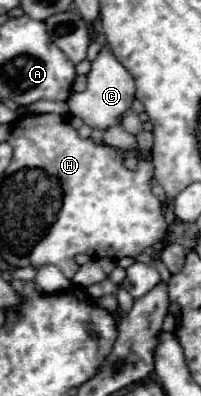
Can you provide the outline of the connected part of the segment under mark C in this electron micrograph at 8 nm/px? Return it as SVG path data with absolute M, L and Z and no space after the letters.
M104 48L98 58L92 62L92 70L88 74L88 86L84 92L70 96L68 106L70 112L78 118L82 118L82 122L90 128L100 128L100 130L108 130L112 126L116 126L122 116L132 108L134 102L134 78L128 74L128 70L116 60L116 56L112 54L110 48Z

